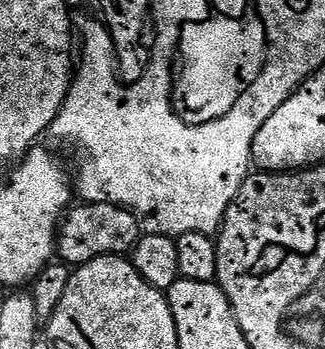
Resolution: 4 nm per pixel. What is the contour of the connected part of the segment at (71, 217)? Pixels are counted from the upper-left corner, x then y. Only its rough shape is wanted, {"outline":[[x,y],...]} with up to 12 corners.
{"outline":[[104,200],[68,208],[57,257],[78,267],[130,254],[131,210]]}

